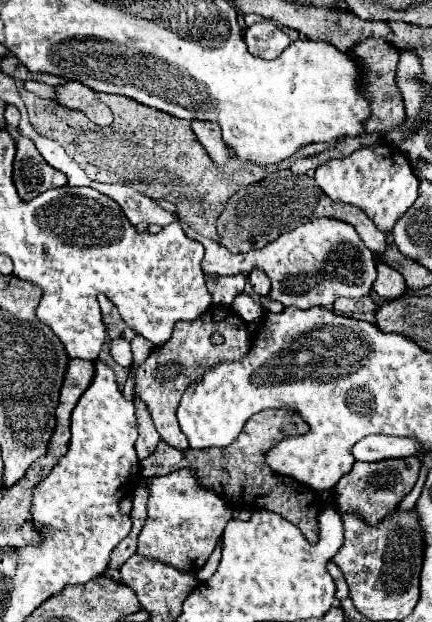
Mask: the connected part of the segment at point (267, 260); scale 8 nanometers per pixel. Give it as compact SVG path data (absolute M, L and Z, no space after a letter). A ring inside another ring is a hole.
M319 218L309 224L301 224L291 232L281 234L275 242L269 242L261 250L251 250L247 254L233 254L221 244L213 244L213 240L199 238L187 226L185 234L189 238L199 240L205 246L203 268L205 274L223 274L237 276L253 272L253 268L263 270L271 280L269 300L277 300L285 306L295 306L301 310L309 310L313 306L329 306L339 296L345 298L361 298L371 292L375 280L375 256L371 258L371 250L365 248L357 230L351 224L337 218Z

